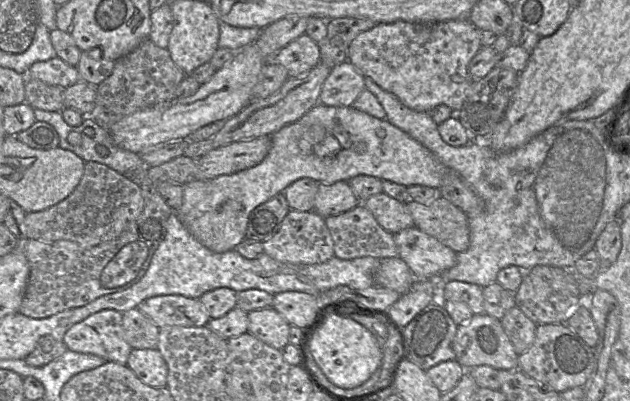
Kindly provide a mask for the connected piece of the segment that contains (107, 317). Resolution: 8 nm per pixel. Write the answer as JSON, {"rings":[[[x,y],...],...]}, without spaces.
{"rings":[[[105,309],[71,326],[64,335],[70,351],[100,356],[127,365],[132,347],[124,338],[123,313]]]}

